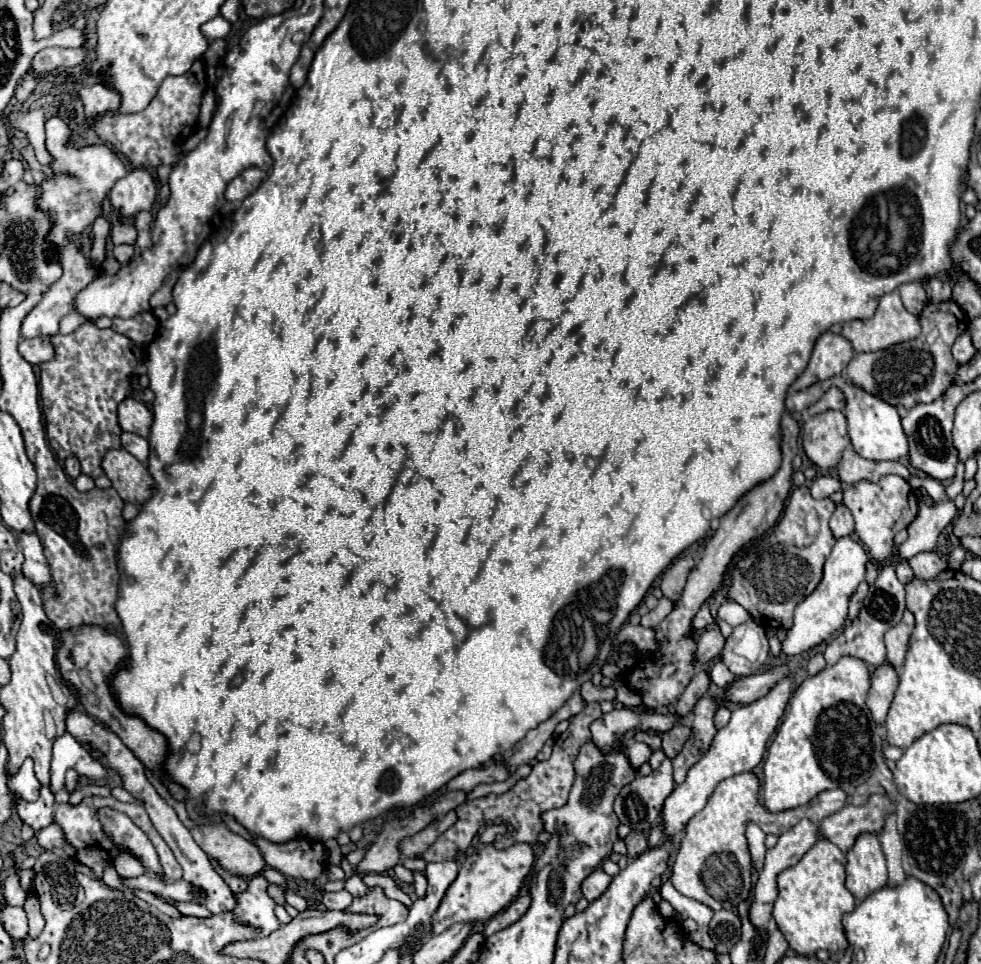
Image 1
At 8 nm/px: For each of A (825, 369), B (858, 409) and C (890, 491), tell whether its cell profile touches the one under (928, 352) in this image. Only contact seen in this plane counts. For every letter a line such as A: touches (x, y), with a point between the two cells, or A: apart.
A: touches (848, 363)
B: touches (868, 393)
C: apart

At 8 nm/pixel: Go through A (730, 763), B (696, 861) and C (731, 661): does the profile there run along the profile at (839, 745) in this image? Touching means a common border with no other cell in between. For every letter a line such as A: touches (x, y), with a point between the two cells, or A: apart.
A: touches (769, 742)
B: touches (797, 806)
C: apart

